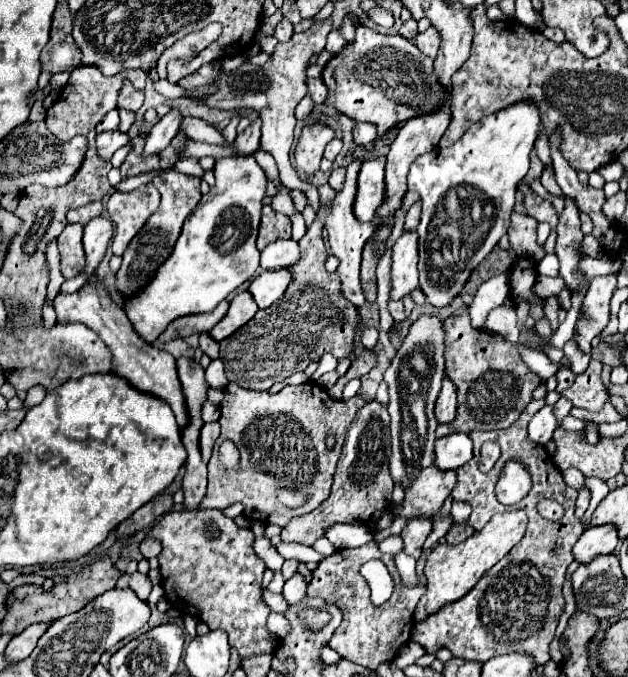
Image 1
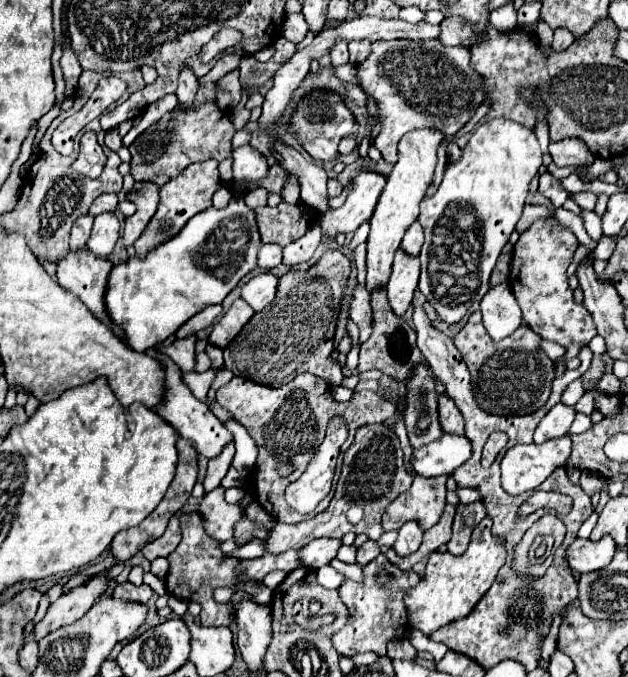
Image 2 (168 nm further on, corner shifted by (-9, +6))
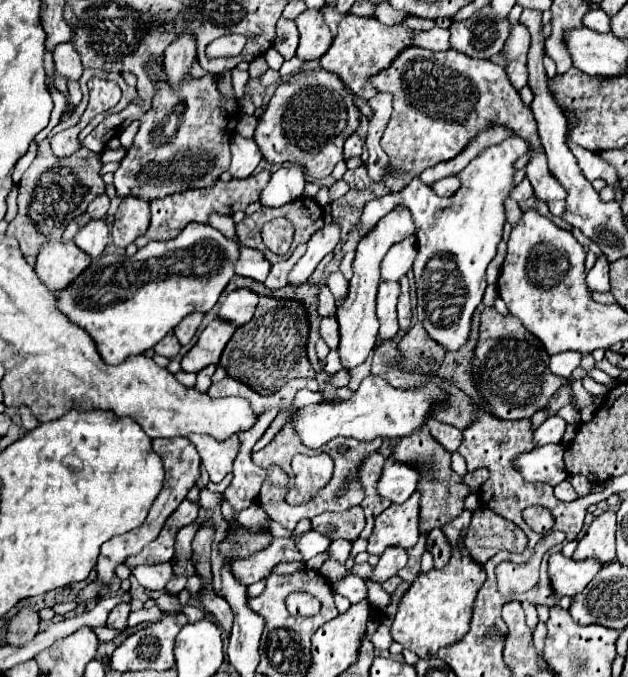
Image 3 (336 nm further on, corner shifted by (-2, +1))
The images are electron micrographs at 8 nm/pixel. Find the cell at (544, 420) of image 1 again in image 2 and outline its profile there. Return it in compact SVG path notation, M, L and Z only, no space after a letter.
M563 403L555 405L545 415L545 419L541 419L539 427L535 429L535 443L545 443L549 439L567 435L569 427L573 423L573 417L575 417L575 409L573 407L565 407Z

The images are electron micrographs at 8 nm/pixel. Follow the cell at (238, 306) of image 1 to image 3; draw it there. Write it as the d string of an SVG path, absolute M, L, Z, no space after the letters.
M212 320L204 332L198 336L198 342L192 346L192 350L182 358L182 370L184 372L200 372L208 364L218 364L220 354L226 346L226 342L232 338L236 326L230 326L226 320Z

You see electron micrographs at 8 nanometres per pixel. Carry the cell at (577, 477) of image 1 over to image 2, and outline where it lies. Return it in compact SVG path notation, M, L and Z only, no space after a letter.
M583 471L581 473L581 489L585 489L585 493L593 495L593 491L601 491L603 489L603 477L597 477L597 473L589 473Z

